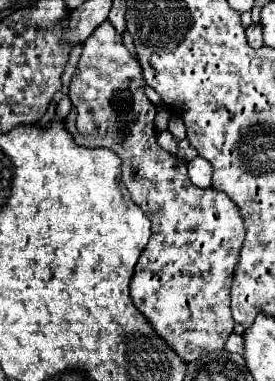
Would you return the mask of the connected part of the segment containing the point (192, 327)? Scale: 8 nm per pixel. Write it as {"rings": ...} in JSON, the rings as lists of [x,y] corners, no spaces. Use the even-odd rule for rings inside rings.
{"rings":[[[109,21],[99,25],[83,43],[83,53],[69,85],[69,99],[71,113],[63,119],[65,129],[81,147],[107,147],[113,153],[117,153],[117,157],[121,159],[123,183],[127,185],[133,201],[141,207],[141,211],[149,217],[149,221],[155,227],[149,243],[145,245],[135,265],[135,275],[131,279],[133,303],[147,319],[151,319],[153,329],[161,337],[165,337],[165,341],[185,361],[195,361],[211,351],[223,349],[235,325],[231,317],[231,281],[245,239],[243,219],[239,215],[239,209],[225,193],[219,193],[217,189],[199,189],[191,185],[187,177],[187,163],[179,163],[175,155],[167,153],[157,145],[157,109],[145,95],[141,65],[127,51],[121,35]]]}

